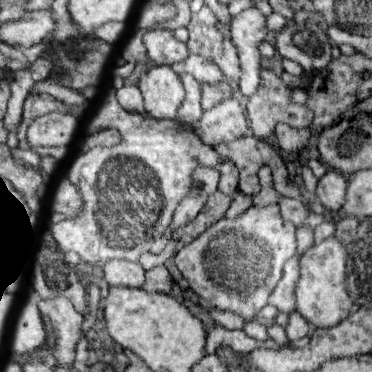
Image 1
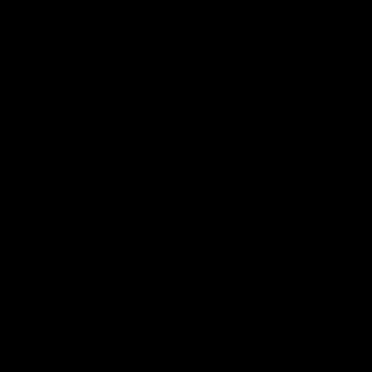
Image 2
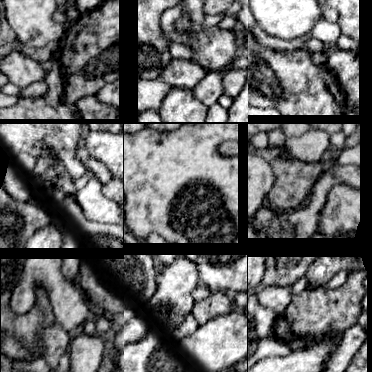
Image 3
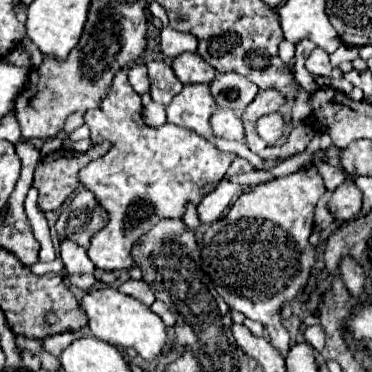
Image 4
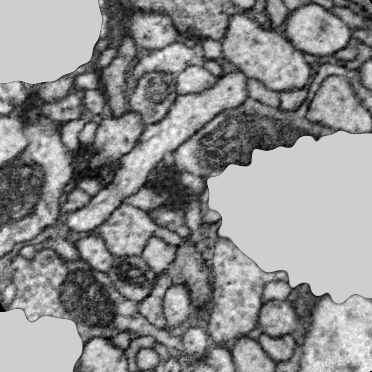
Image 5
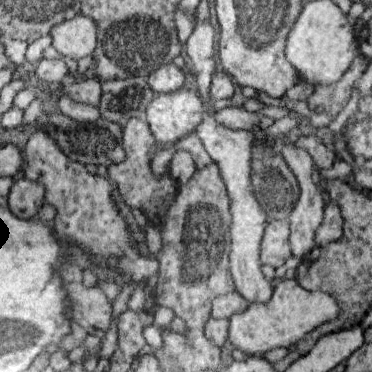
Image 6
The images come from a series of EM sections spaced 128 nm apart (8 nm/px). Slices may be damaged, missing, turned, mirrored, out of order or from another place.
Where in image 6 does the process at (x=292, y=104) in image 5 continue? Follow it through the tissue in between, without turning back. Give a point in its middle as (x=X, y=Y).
(x=216, y=329)

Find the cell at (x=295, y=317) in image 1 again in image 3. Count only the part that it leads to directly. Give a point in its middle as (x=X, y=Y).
(x=86, y=352)

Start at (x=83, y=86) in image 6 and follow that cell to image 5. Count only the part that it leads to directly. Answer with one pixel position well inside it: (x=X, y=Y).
(x=151, y=307)

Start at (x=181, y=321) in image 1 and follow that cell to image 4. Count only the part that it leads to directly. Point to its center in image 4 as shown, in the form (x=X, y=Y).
(x=126, y=323)

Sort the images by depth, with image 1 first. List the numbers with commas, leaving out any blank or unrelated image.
1, 3, 4, 5, 6

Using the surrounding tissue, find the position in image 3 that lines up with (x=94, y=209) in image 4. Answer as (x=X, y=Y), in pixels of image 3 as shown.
(x=252, y=208)

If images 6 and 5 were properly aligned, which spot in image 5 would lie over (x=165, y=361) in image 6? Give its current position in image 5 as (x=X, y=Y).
(x=349, y=120)

